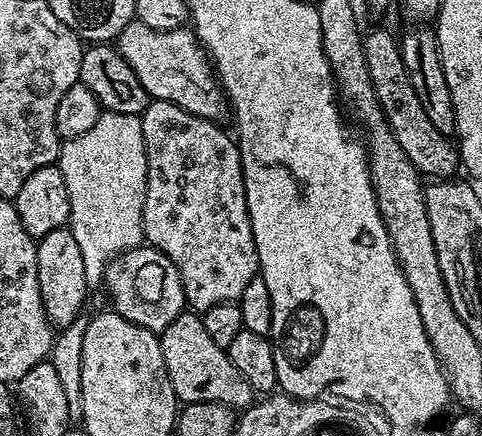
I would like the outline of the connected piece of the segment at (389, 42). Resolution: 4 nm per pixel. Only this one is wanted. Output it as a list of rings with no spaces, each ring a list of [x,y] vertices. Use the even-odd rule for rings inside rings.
[[[375,28],[371,33],[368,31],[363,37],[363,49],[365,66],[369,66],[369,78],[377,94],[377,102],[389,130],[393,130],[393,138],[397,138],[397,146],[405,150],[405,158],[409,158],[409,162],[413,162],[413,166],[424,177],[454,177],[458,173],[455,171],[460,171],[461,168],[459,149],[437,130],[437,126],[433,126],[433,122],[429,122],[425,110],[421,110],[421,102],[409,83],[409,74],[405,74],[405,62],[401,62],[396,33],[391,33],[387,28]]]

